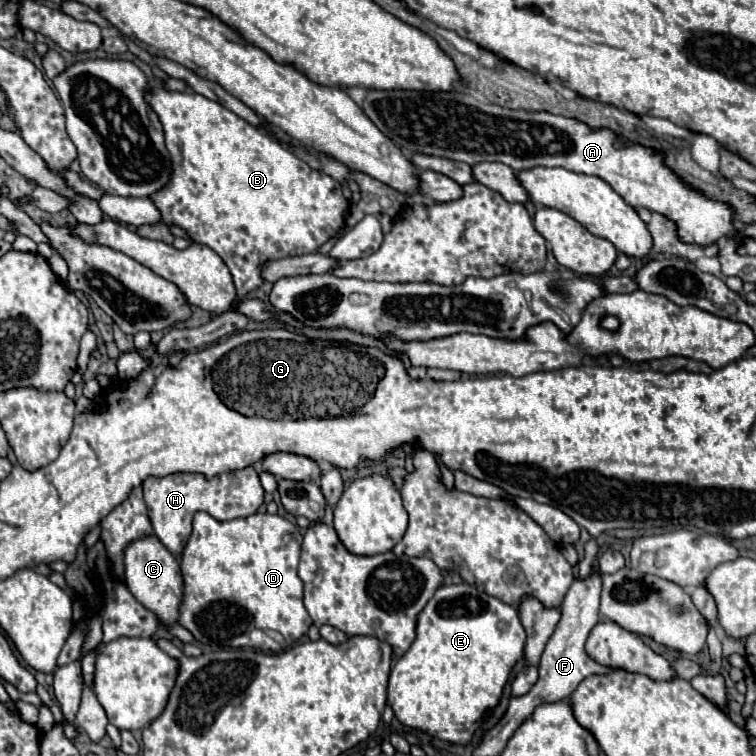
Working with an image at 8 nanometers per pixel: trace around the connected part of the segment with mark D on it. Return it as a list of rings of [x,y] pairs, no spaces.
[[[197,513],[193,533],[181,557],[185,595],[179,625],[187,627],[199,643],[207,645],[253,647],[273,653],[291,647],[313,625],[303,605],[303,581],[297,575],[301,543],[303,535],[299,527],[279,515],[255,513],[241,519],[217,521],[209,513]]]

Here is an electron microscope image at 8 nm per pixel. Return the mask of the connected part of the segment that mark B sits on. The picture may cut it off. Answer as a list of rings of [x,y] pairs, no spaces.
[[[159,79],[151,87],[147,101],[163,123],[165,145],[173,159],[173,175],[169,183],[153,193],[151,201],[161,211],[165,223],[179,225],[187,231],[191,241],[211,247],[225,261],[233,275],[239,299],[263,283],[261,265],[265,261],[315,253],[345,223],[349,201],[343,197],[339,181],[311,169],[279,141],[259,127],[249,125],[217,101],[191,91],[165,91]]]

